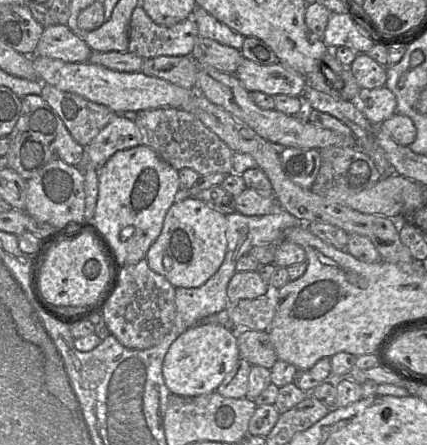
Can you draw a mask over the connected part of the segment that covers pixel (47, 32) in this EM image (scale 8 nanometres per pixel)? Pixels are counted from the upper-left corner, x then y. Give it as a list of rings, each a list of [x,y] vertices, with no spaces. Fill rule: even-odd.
[[[54,24],[44,28],[33,56],[81,63],[87,62],[91,54],[91,48],[75,35],[67,24]]]

